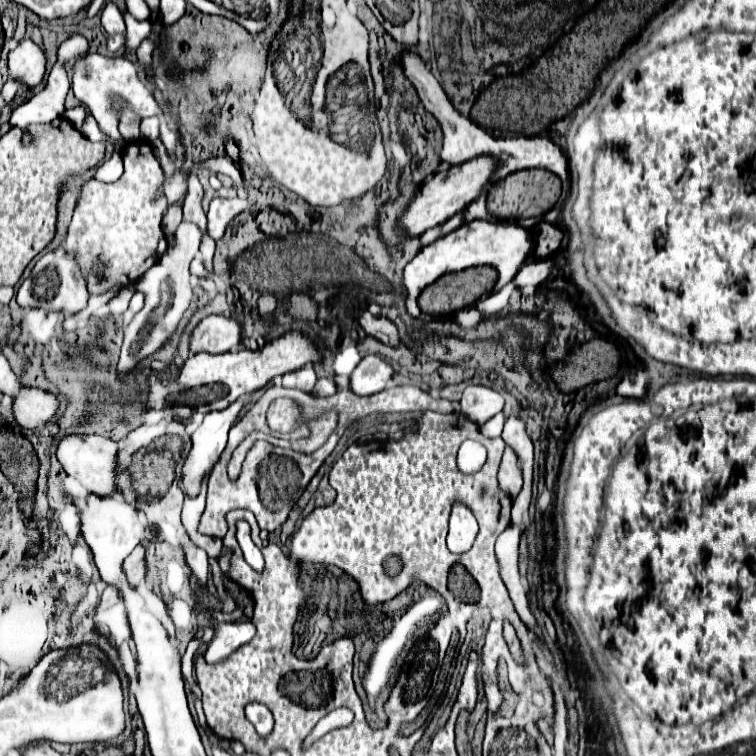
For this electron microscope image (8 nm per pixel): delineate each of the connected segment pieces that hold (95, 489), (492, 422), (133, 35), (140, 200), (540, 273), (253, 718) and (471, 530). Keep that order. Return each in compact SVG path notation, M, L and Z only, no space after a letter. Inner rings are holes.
M66 434L66 436L60 438L60 442L56 446L56 458L62 464L64 472L68 476L72 476L88 492L98 494L98 496L108 496L108 494L118 494L116 476L114 476L116 450L118 450L118 446L110 438L104 438L104 436L96 436L96 434Z
M498 412L496 416L492 416L488 422L480 426L480 434L486 438L498 438L502 434L502 426L504 426L504 414Z
M124 12L124 20L126 20L126 42L124 42L124 46L130 50L136 50L140 46L140 36L152 34L152 22L150 20L138 22L128 12Z
M140 138L140 140L128 142L120 154L124 160L124 174L120 180L116 180L114 184L102 184L96 180L88 180L82 184L80 198L76 202L74 216L70 222L68 238L64 242L64 248L72 250L72 254L76 254L80 266L84 270L90 292L104 292L106 288L110 288L114 284L126 286L126 284L136 282L136 278L140 278L152 264L156 264L168 248L168 242L166 242L166 236L164 236L164 230L160 224L162 212L166 210L168 200L156 196L156 192L164 180L164 172L160 168L160 162L154 154L152 144L144 138Z
M544 260L544 262L524 262L512 282L516 284L516 288L520 292L534 290L534 288L538 288L540 282L546 280L546 276L550 274L550 268L552 268L550 260Z
M250 702L250 704L246 704L244 714L252 722L252 726L256 728L256 732L260 736L268 736L272 732L272 714L264 704Z
M454 502L452 512L450 512L448 548L454 554L466 552L476 538L476 530L478 530L478 526L476 526L476 518L474 518L472 510L462 502Z

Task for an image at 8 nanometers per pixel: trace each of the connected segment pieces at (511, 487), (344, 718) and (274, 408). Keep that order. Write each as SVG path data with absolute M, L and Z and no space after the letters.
M510 448L504 450L504 458L500 464L500 472L498 472L498 482L500 482L500 488L510 498L518 496L518 492L522 490L522 472L518 468L518 458Z
M336 708L336 710L332 710L328 716L324 716L324 718L316 724L312 736L304 741L303 747L308 748L308 746L320 738L320 736L324 736L330 732L330 730L334 730L334 728L348 726L348 724L352 722L352 718L354 718L354 714L352 714L348 708Z
M278 398L268 410L268 426L272 433L288 435L299 426L301 409L288 398Z

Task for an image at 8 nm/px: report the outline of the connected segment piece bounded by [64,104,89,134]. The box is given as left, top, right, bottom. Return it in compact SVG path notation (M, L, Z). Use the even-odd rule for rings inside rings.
M78 104L78 106L70 108L70 110L66 110L66 112L64 112L64 118L66 118L66 120L68 120L80 134L83 134L82 126L88 114L84 104Z

